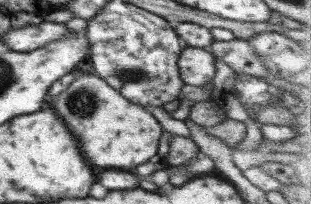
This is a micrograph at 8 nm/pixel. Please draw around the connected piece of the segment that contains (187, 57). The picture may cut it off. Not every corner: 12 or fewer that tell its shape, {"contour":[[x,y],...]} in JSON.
{"contour":[[185,47],[177,59],[179,78],[203,86],[215,72],[205,48]]}

